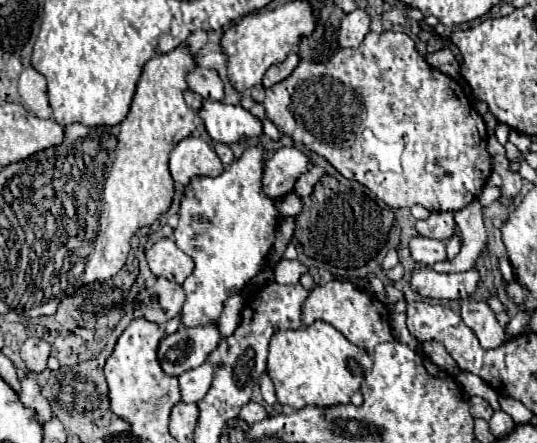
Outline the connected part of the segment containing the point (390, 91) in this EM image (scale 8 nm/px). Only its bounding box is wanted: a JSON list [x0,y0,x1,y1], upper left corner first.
[263,32,493,212]

